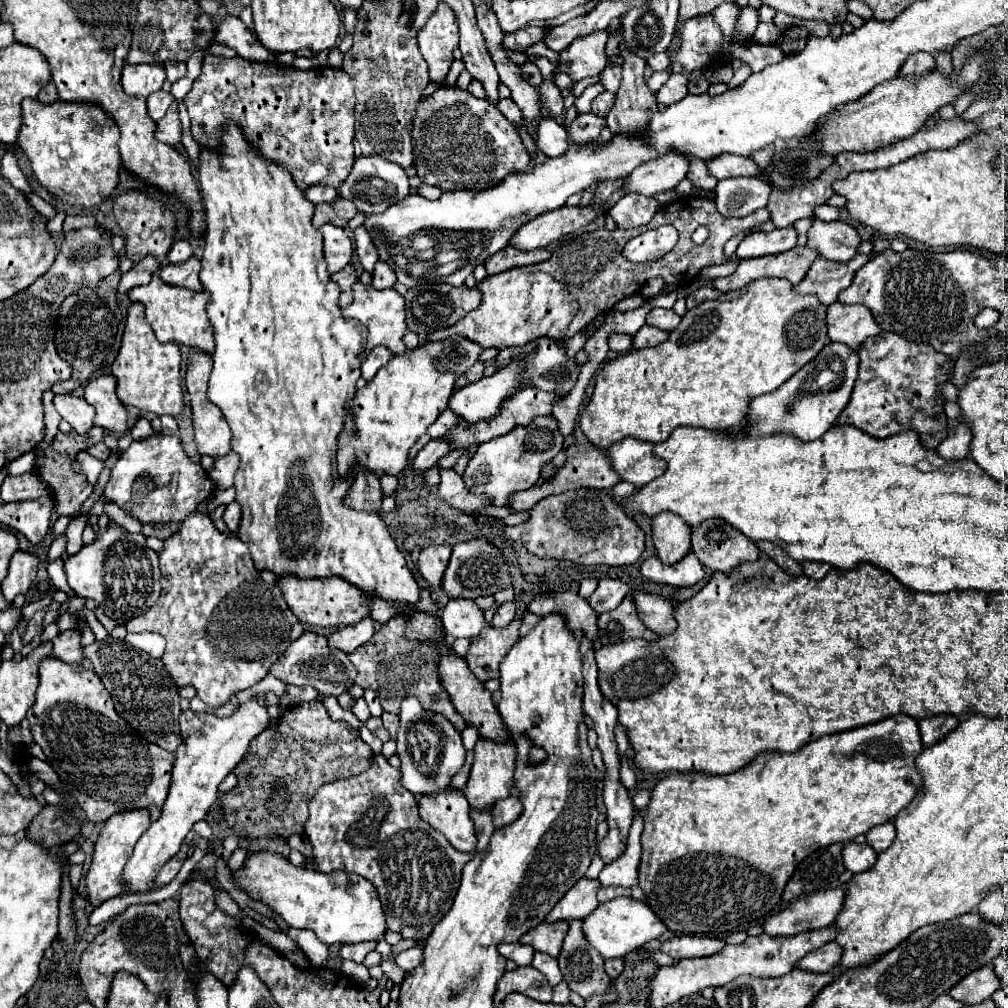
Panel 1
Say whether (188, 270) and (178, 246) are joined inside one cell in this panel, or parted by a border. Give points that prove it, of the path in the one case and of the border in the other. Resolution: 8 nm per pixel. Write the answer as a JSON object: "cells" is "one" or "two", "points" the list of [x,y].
{"cells":"two","points":[[166,263],[182,263],[183,261],[187,261],[187,259],[190,259],[196,253]]}

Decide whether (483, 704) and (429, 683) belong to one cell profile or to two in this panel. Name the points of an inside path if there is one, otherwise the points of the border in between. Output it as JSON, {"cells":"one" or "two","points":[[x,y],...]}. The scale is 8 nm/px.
{"cells":"two","points":[[443,648],[441,649],[442,657],[439,661],[440,678],[443,687],[451,696],[455,709],[463,717],[467,725]]}

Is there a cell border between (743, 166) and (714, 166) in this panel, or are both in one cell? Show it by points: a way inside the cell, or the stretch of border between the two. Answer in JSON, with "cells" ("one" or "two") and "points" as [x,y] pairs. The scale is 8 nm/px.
{"cells":"one","points":[[729,162]]}

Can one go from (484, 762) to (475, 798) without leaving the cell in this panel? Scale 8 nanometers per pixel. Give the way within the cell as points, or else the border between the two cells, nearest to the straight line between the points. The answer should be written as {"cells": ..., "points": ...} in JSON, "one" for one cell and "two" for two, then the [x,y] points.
{"cells":"one","points":[[477,780]]}

